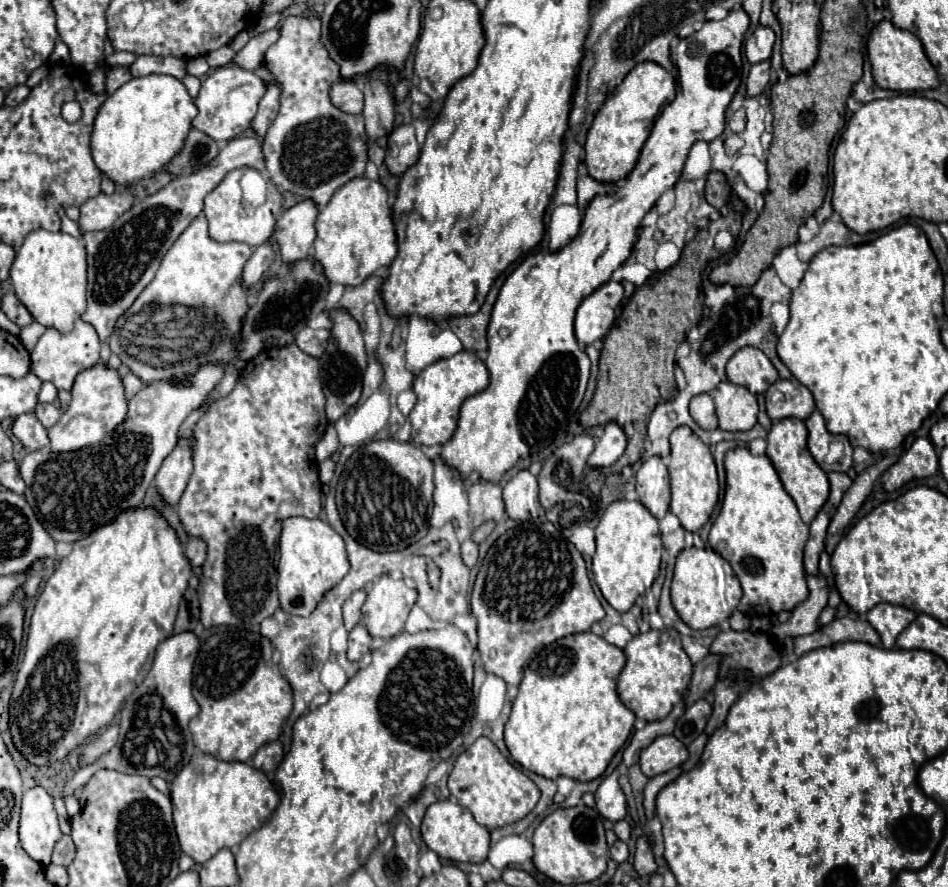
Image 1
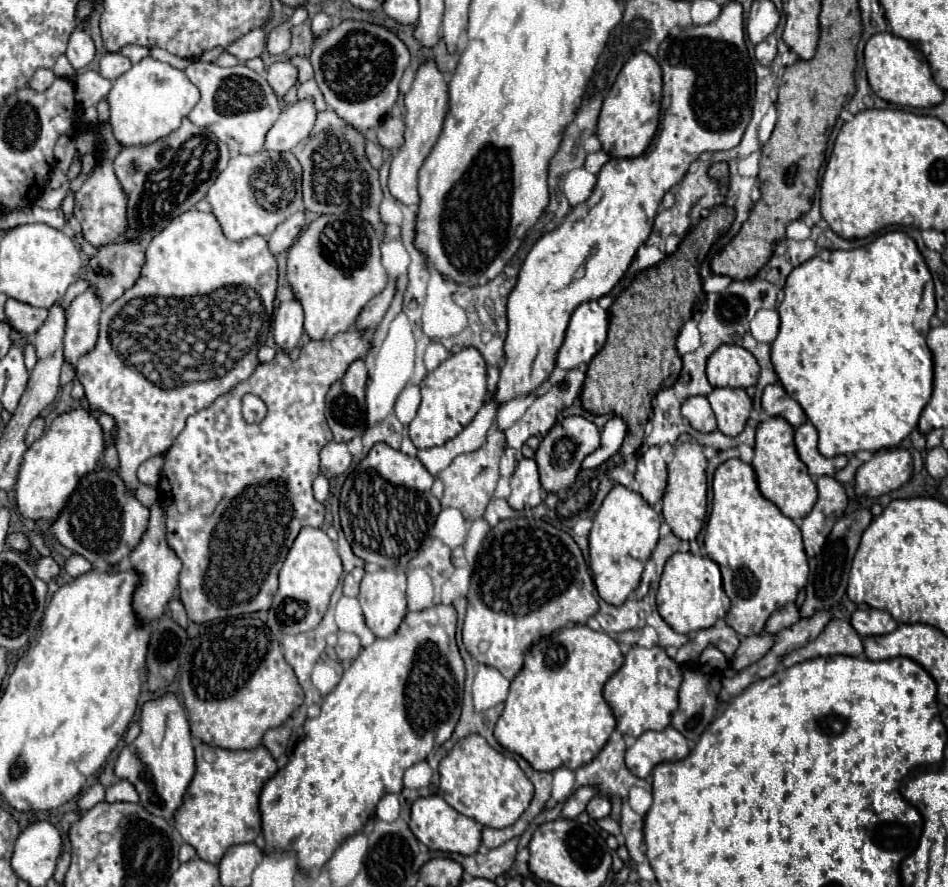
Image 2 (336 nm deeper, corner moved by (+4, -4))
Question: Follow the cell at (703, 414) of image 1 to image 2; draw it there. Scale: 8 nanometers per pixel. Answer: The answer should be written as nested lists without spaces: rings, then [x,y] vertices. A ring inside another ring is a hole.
[[[693,396],[683,402],[681,414],[689,420],[689,424],[697,432],[713,432],[717,430],[717,420],[711,410],[711,404],[705,396]]]

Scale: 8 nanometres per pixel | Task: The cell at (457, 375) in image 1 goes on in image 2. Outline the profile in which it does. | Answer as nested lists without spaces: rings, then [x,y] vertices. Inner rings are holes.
[[[457,346],[453,347],[451,351],[449,352],[449,356],[447,356],[447,358],[445,358],[445,360],[443,360],[443,362],[439,362],[439,364],[437,364],[437,366],[435,366],[435,368],[433,368],[433,370],[429,370],[429,368],[427,368],[427,360],[425,360],[425,354],[424,354],[424,364],[427,370],[427,375],[425,380],[423,380],[423,382],[421,382],[421,406],[419,406],[419,412],[417,412],[417,416],[415,416],[415,420],[413,420],[413,422],[411,422],[411,424],[409,424],[409,438],[411,438],[411,442],[413,442],[413,444],[415,444],[415,446],[417,446],[417,448],[419,448],[419,450],[421,450],[421,448],[433,448],[433,446],[443,446],[443,444],[445,444],[445,442],[447,442],[447,440],[451,440],[451,438],[455,438],[455,436],[457,436],[457,434],[459,434],[459,432],[461,432],[461,430],[463,430],[463,428],[465,428],[465,426],[467,426],[467,424],[469,424],[469,422],[471,422],[471,420],[473,420],[473,418],[475,418],[475,414],[477,414],[477,412],[479,412],[479,410],[481,410],[481,406],[483,406],[483,404],[485,404],[485,398],[487,398],[487,378],[485,378],[485,360],[483,360],[483,356],[481,356],[481,354],[479,354],[479,350],[477,350],[477,348],[463,348],[463,350],[458,350],[457,351]]]

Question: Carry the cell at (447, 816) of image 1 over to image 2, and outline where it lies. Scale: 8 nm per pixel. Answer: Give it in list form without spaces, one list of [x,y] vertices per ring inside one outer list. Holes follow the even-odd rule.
[[[425,796],[417,798],[411,808],[411,822],[409,822],[411,832],[417,836],[419,842],[423,842],[429,850],[441,850],[441,852],[455,852],[463,856],[471,856],[479,850],[481,846],[481,826],[459,814],[455,808],[451,808],[441,796]]]

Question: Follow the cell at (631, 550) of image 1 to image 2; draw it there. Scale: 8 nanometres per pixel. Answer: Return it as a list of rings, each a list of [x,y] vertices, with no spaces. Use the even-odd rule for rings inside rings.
[[[617,484],[607,494],[589,532],[589,566],[597,592],[605,602],[621,606],[639,586],[645,562],[651,558],[651,552],[657,546],[659,526],[661,516],[637,492]]]

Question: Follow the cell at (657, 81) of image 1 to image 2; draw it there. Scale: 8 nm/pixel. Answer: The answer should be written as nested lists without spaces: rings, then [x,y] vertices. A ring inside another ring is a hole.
[[[639,52],[627,60],[621,68],[617,82],[609,90],[597,124],[597,138],[601,140],[601,148],[613,158],[637,158],[651,144],[661,112],[661,90],[663,78],[661,68],[653,56]]]

